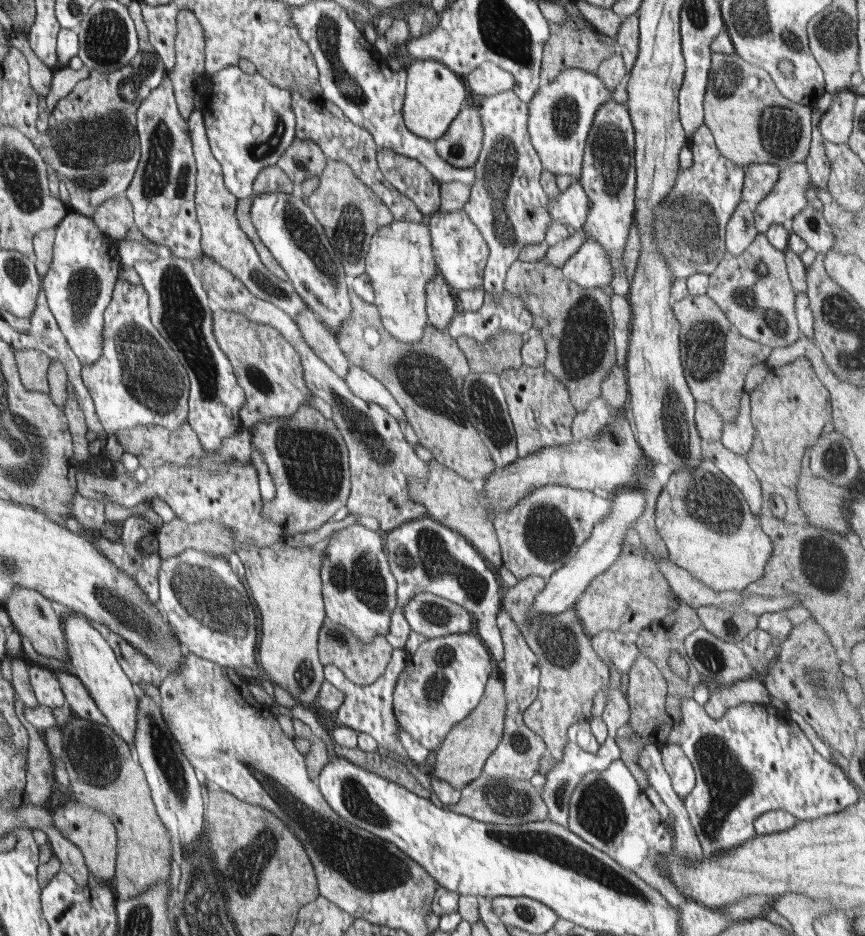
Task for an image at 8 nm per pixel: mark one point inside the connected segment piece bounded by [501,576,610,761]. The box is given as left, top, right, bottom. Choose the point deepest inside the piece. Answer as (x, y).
(571, 673)

